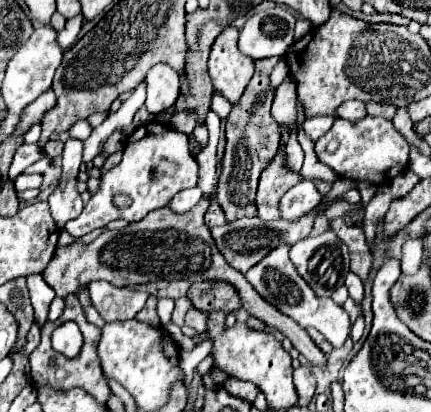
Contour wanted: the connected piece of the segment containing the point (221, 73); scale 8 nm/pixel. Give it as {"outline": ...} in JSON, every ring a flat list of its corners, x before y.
{"outline":[[228,25,216,37,208,59,208,71,214,89,234,105,254,73,254,61,238,49,238,29,234,25]]}

